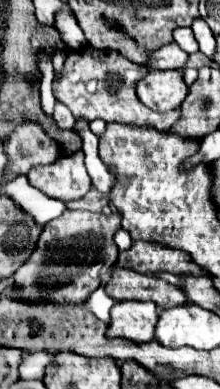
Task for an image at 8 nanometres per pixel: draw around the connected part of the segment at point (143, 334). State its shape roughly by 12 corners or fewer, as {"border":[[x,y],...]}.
{"border":[[117,302],[107,336],[151,342],[153,302]]}

